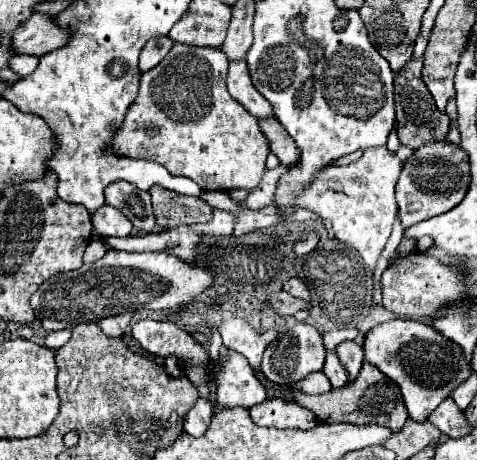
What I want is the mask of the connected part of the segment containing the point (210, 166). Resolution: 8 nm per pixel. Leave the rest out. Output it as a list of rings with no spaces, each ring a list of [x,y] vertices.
[[[174,43],[164,61],[140,77],[140,93],[130,105],[124,123],[112,137],[112,153],[160,163],[172,175],[188,177],[206,191],[228,191],[234,187],[254,189],[266,171],[270,147],[258,121],[250,117],[250,113],[246,113],[246,109],[242,109],[242,105],[238,105],[226,91],[226,73],[228,59],[220,49]]]

